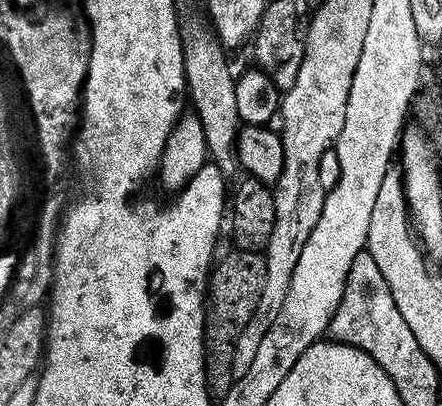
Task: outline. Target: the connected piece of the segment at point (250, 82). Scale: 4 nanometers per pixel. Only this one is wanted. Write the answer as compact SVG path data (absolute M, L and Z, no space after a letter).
M252 69L243 77L236 86L236 96L238 97L239 116L244 125L244 129L241 131L241 135L237 137L237 160L242 171L248 177L257 179L258 182L266 184L275 184L283 176L283 170L285 168L285 153L283 152L283 140L280 133L276 129L264 130L263 127L267 125L272 119L273 121L278 117L280 113L280 105L283 101L282 93L277 86L269 78L265 71L260 69Z

